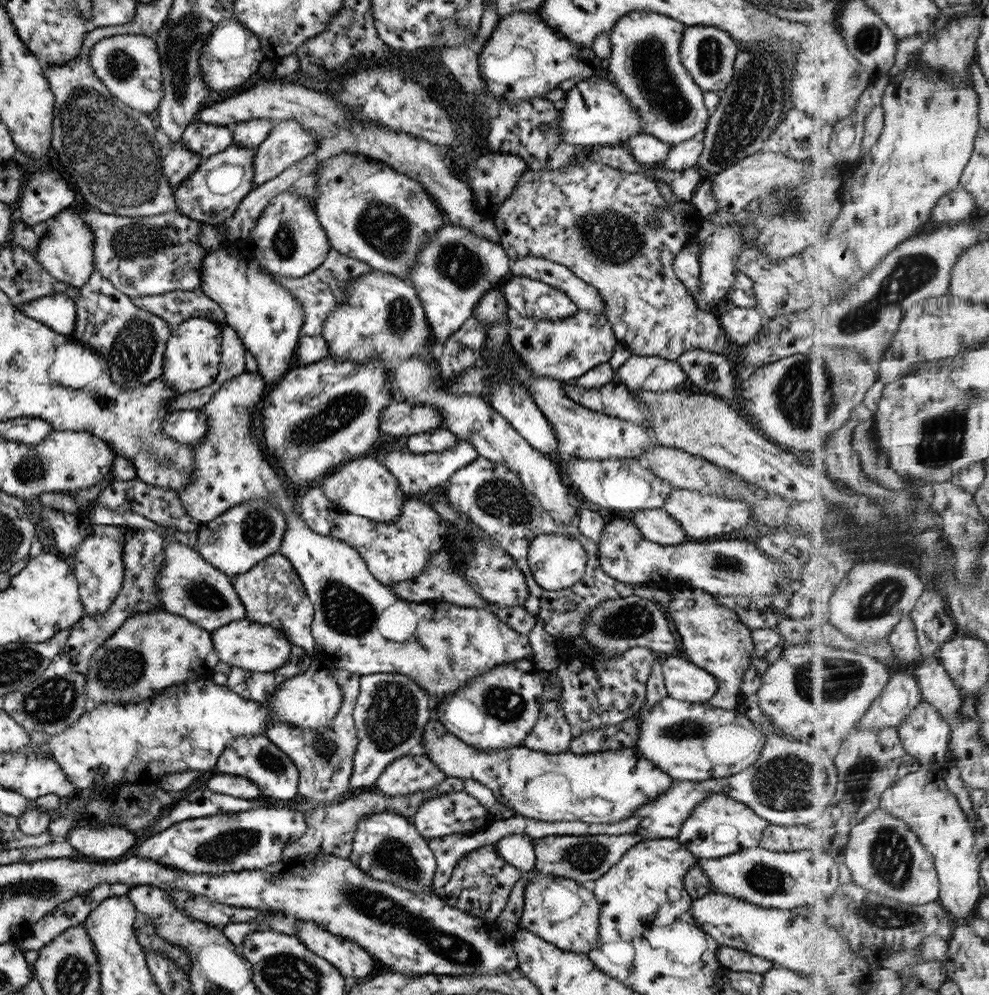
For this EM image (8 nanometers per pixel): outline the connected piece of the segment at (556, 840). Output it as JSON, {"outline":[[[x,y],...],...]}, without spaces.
{"outline":[[[633,833],[618,835],[583,835],[583,836],[557,836],[547,835],[533,839],[534,863],[533,872],[550,874],[551,876],[573,880],[582,884],[595,881],[610,866],[613,866],[623,853],[642,839],[641,835]]]}

